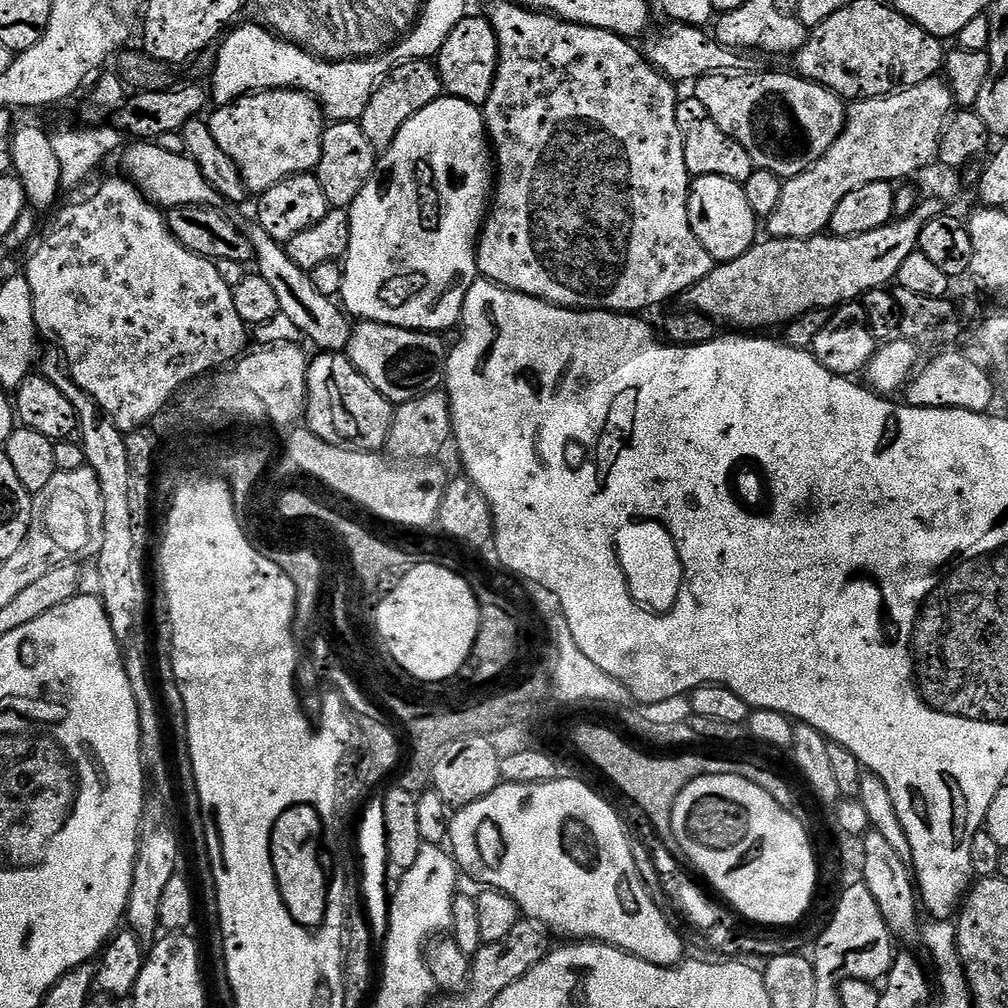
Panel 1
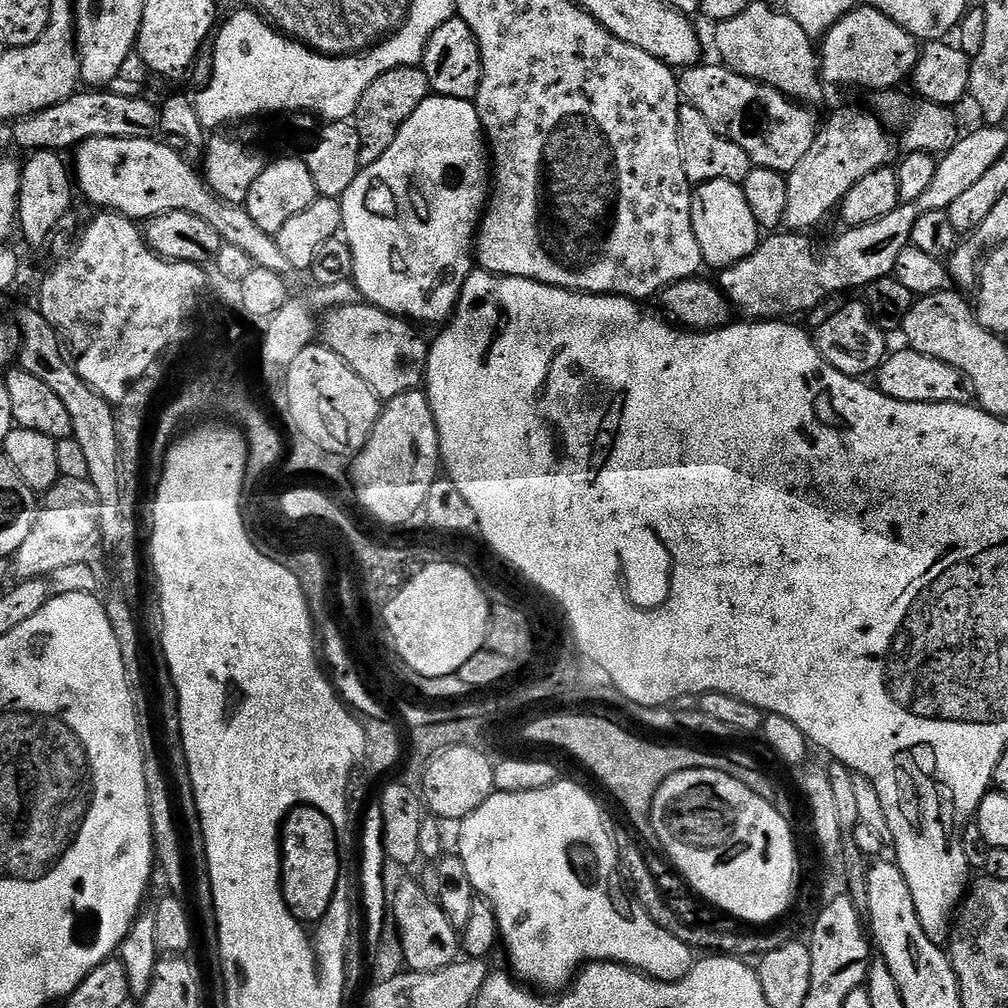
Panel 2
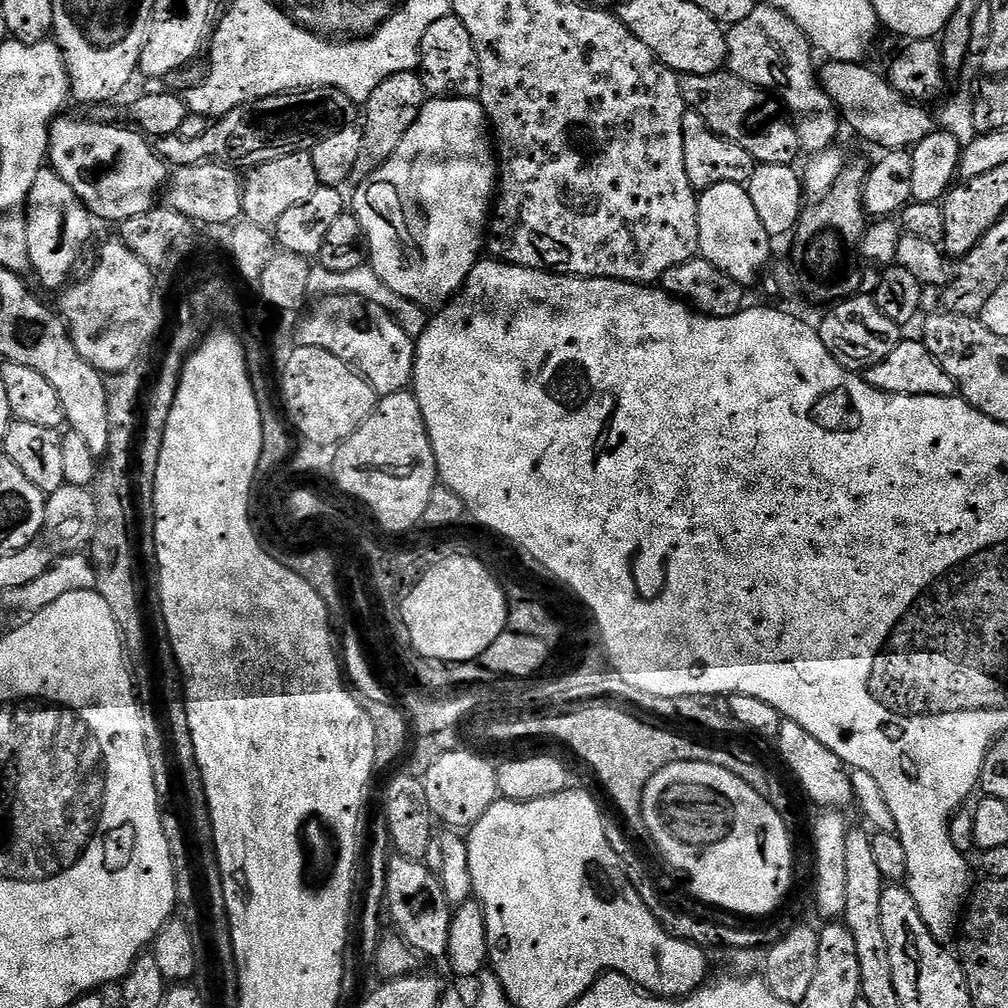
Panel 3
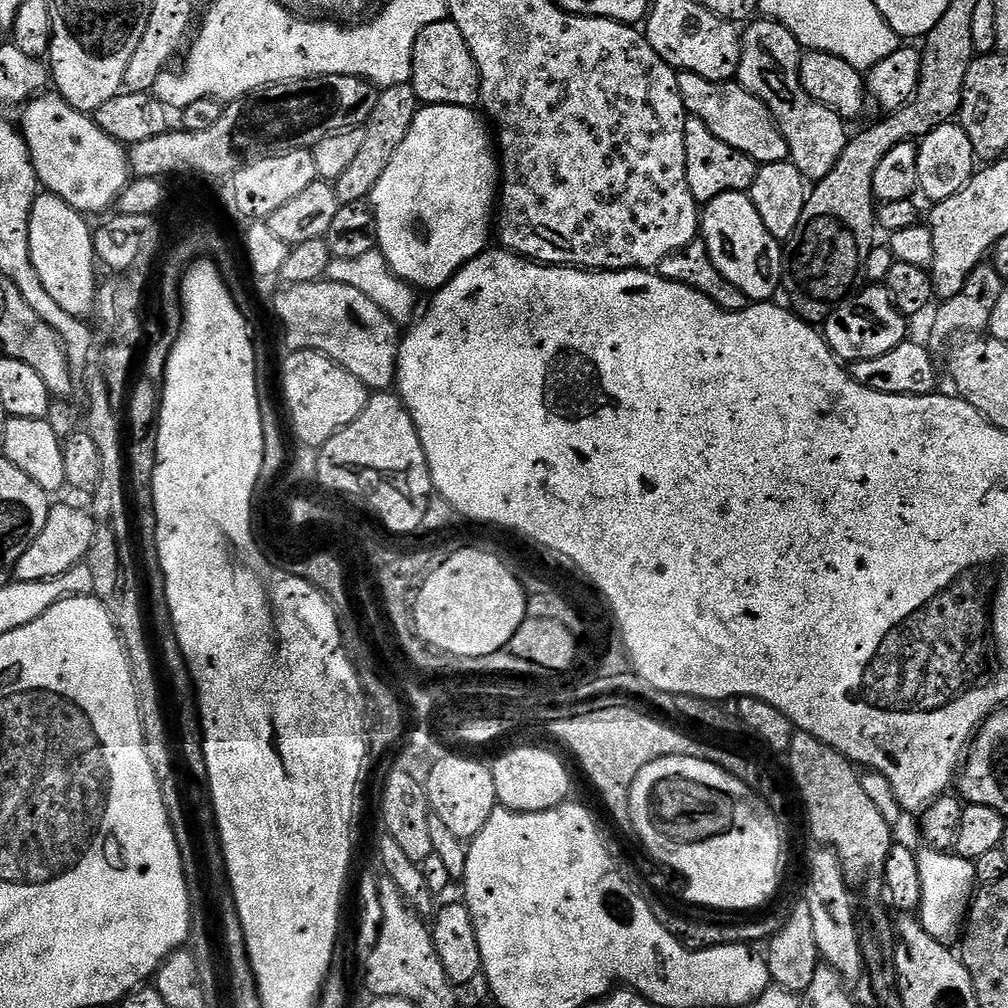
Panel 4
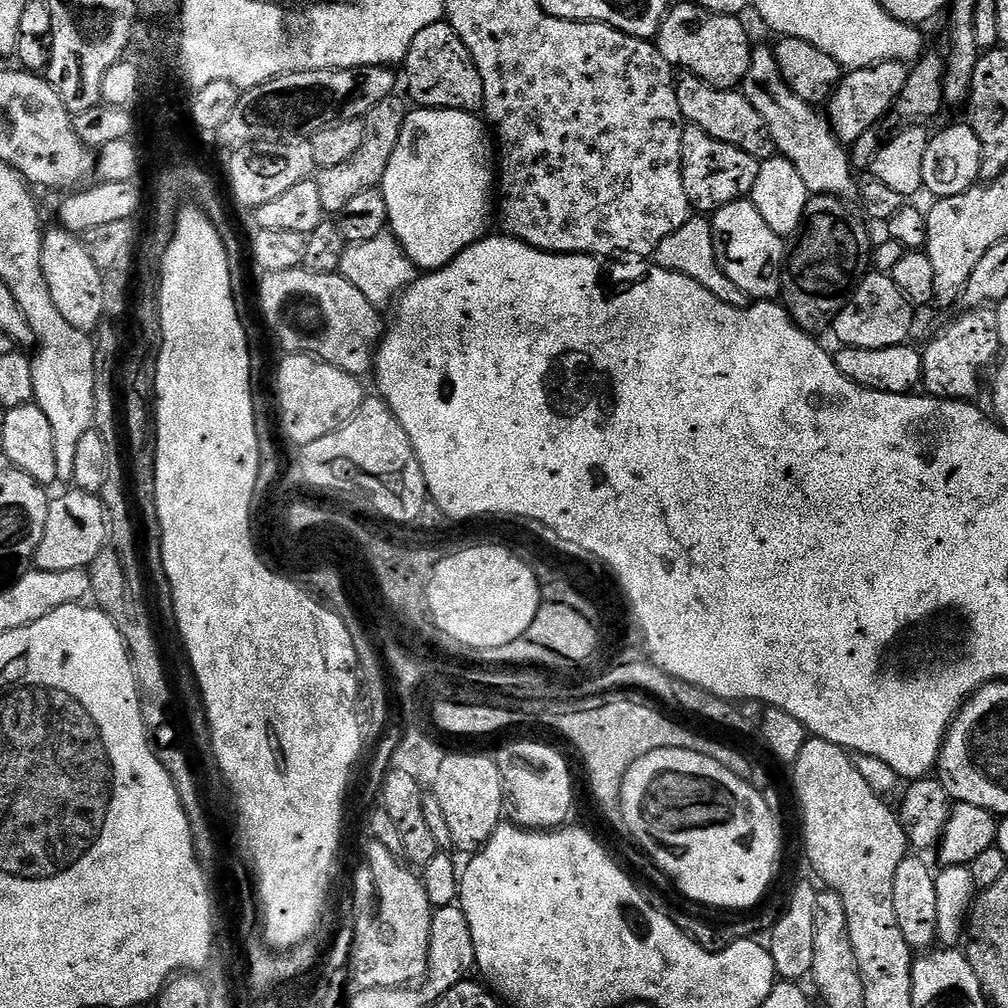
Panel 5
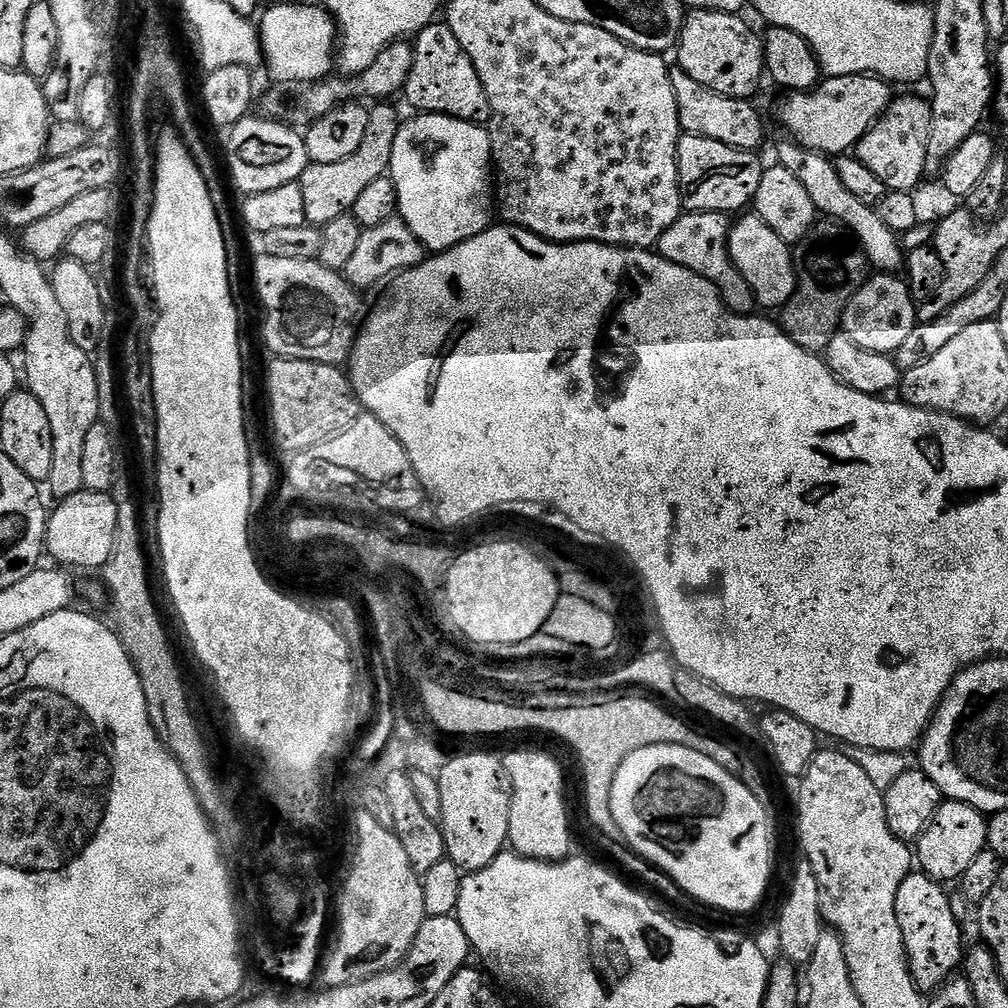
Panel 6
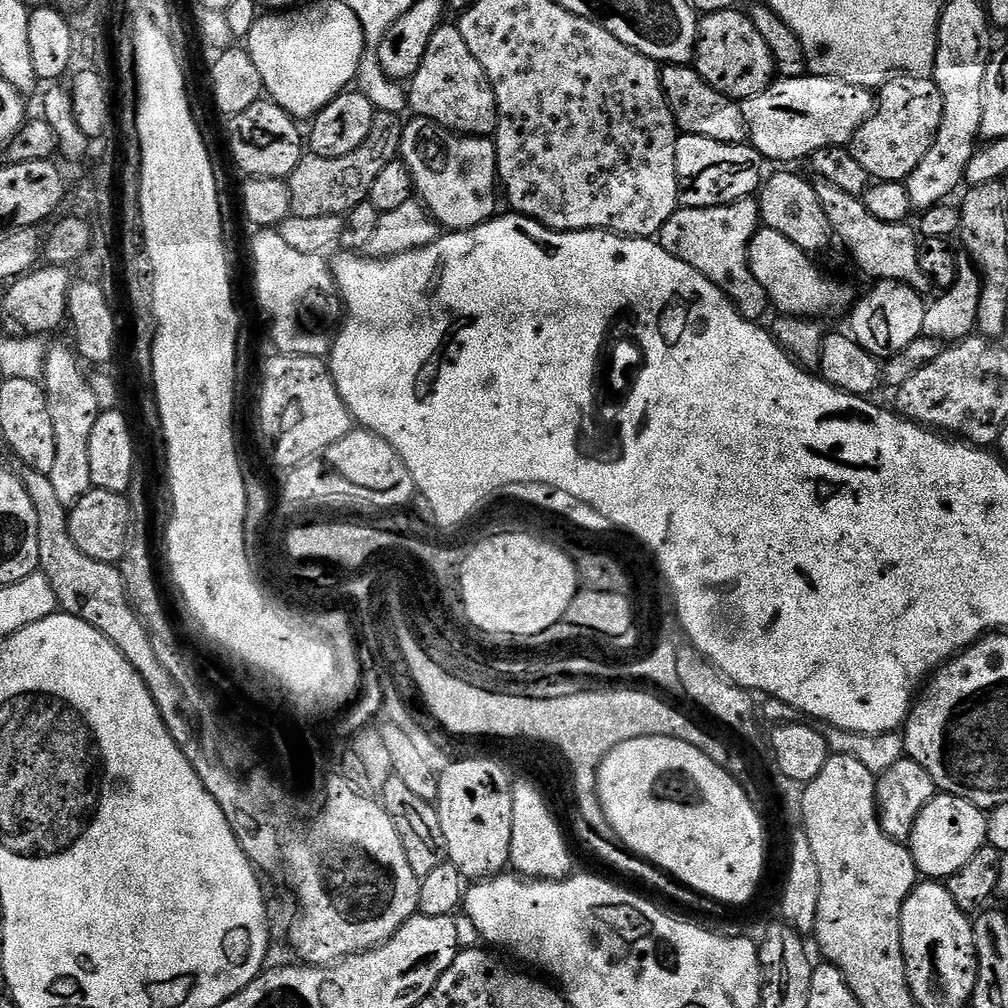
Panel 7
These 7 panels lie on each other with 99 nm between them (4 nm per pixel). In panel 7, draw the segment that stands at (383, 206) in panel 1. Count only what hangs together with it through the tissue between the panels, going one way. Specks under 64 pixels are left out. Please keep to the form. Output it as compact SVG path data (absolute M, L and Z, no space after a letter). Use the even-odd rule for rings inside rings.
M419 118L413 119L413 124L410 122L404 124L404 137L400 143L399 159L407 166L410 175L412 176L412 185L415 195L418 197L421 204L428 209L433 220L440 225L441 229L449 232L461 232L462 230L470 230L479 224L485 224L493 216L497 215L496 196L498 200L498 177L496 174L496 146L491 139L482 136L461 136L457 133L449 132L447 128L443 128L440 124L435 124L433 120L422 120Z

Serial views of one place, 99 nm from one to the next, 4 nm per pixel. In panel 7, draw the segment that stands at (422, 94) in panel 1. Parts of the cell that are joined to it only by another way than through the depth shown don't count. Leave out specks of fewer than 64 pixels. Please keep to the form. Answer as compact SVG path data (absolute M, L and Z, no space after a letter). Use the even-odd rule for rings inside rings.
M377 112L370 134L358 150L342 154L342 158L322 158L311 154L301 155L298 166L286 177L292 215L298 218L346 217L359 203L367 201L371 187L386 164L397 159L404 137L404 124L400 116Z

